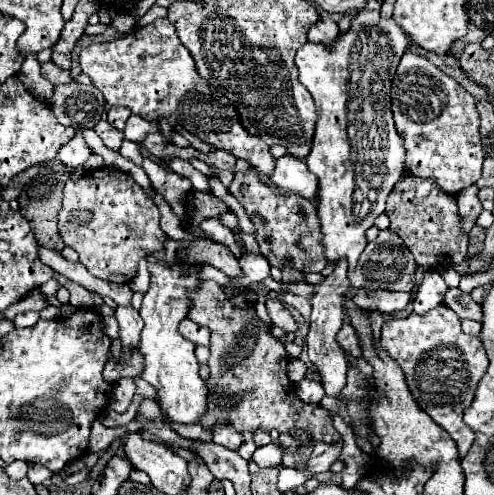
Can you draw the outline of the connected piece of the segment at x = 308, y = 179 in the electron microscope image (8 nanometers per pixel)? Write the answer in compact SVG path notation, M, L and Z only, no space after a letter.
M281 156L275 160L275 172L271 174L271 180L277 186L307 198L309 202L315 202L317 198L319 180L315 178L315 174L309 172L305 162L293 156Z

